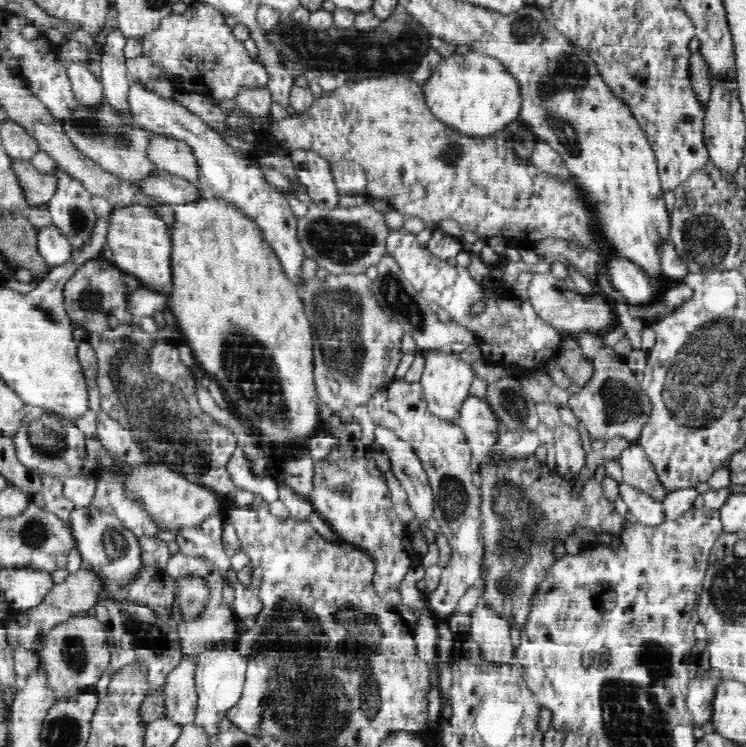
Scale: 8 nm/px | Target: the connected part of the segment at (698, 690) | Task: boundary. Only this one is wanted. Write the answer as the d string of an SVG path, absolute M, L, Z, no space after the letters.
M709 672L710 677L702 679L700 674L692 679L687 692L687 707L694 726L701 727L710 722L713 710L714 691L721 675Z

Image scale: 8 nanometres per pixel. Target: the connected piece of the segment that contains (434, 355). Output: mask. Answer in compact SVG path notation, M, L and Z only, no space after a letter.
M434 348L422 351L424 368L419 380L423 389L428 409L438 417L448 420L457 420L458 410L469 394L469 389L475 378L472 363L468 362L465 354L454 353L450 348Z

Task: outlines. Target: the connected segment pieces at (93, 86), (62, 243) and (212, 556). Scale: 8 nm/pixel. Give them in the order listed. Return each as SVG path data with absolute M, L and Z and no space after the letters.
M70 62L66 64L65 71L70 79L75 99L79 104L96 106L102 103L104 99L102 85L94 77L94 74L88 71L86 65L80 62Z
M54 225L40 229L38 240L40 254L49 266L62 266L73 257L74 250L70 241Z
M216 513L197 528L178 533L179 550L186 555L214 561L222 572L230 569L230 557L221 543L223 521L223 516Z

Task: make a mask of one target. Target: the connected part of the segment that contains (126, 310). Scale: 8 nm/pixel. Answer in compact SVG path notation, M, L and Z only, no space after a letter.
M101 255L84 260L65 284L63 292L64 308L72 328L82 328L89 336L92 333L115 331L124 325L139 326L139 318L130 308L131 292L128 290L126 272L112 262Z

